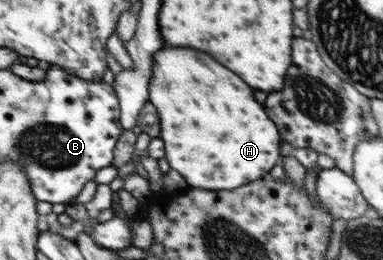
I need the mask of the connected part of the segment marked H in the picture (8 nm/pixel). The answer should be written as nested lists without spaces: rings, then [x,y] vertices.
[[[164,44],[153,54],[152,76],[148,80],[148,101],[153,103],[159,115],[159,138],[165,143],[165,159],[170,169],[185,179],[190,189],[234,190],[263,178],[280,163],[283,141],[277,135],[273,121],[255,101],[253,89],[211,55]]]

